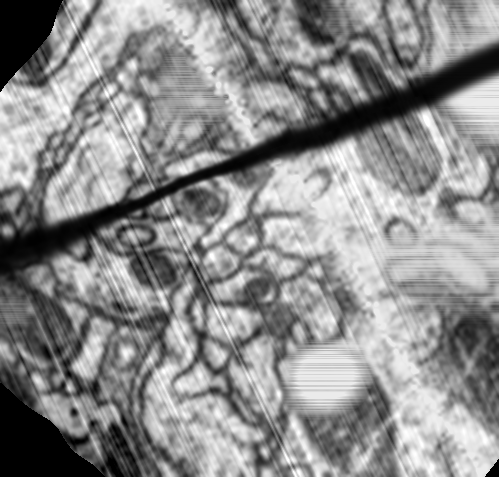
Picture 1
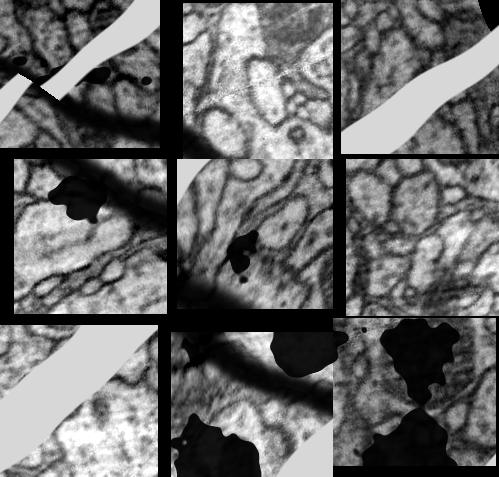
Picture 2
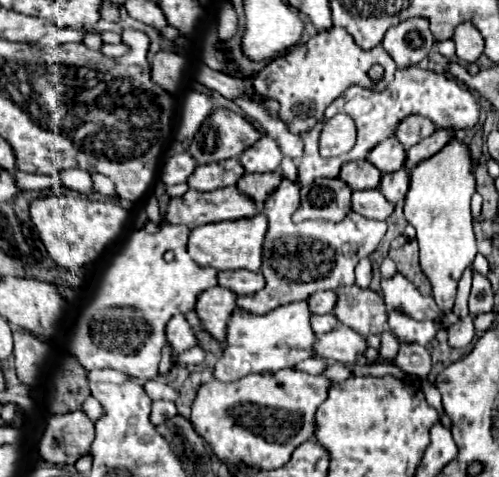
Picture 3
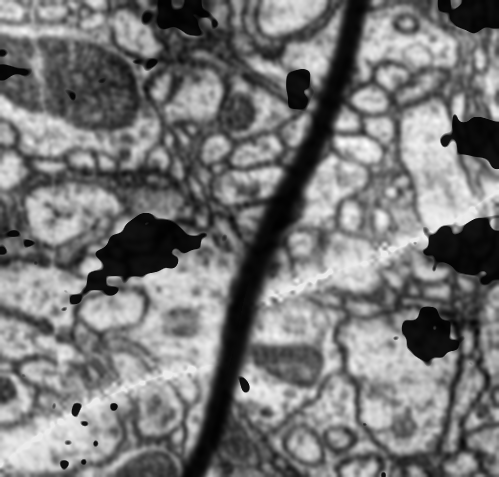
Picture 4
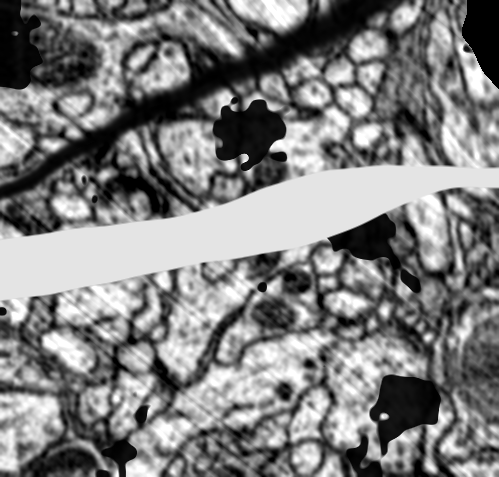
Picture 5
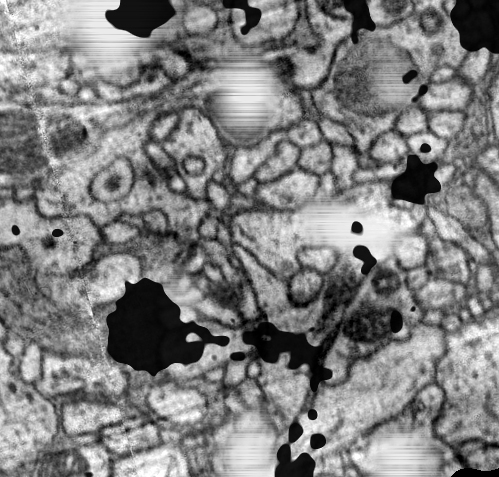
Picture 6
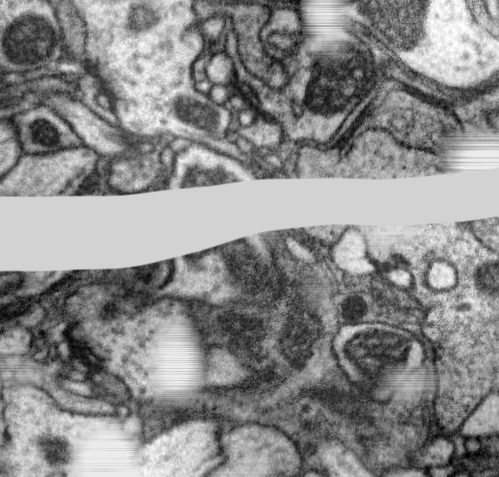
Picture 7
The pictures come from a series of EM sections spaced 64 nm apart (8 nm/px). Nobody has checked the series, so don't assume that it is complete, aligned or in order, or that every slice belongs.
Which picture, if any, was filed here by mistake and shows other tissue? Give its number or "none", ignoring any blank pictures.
7

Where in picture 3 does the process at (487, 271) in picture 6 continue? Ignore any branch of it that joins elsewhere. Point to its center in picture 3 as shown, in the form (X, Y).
(402, 293)

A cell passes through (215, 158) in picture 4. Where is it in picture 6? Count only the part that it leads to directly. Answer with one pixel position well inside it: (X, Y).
(246, 161)

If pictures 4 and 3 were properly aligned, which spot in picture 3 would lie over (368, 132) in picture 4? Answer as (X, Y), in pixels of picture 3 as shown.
(389, 187)

